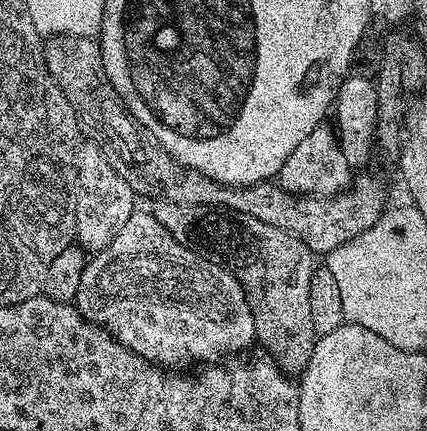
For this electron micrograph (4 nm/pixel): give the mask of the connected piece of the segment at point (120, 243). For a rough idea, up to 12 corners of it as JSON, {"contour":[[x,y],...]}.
{"contour":[[137,209],[74,305],[147,363],[257,342],[227,267]]}

